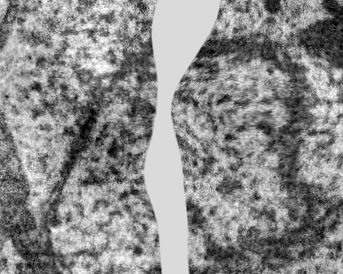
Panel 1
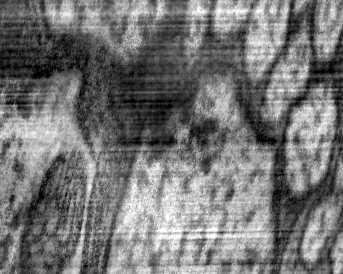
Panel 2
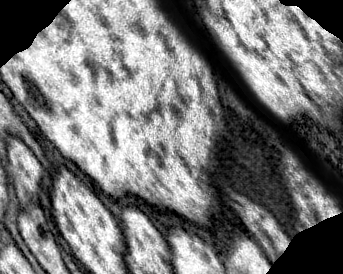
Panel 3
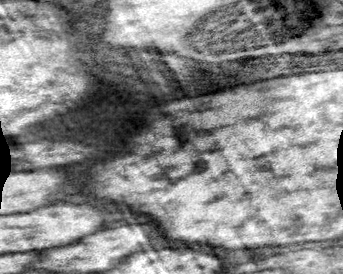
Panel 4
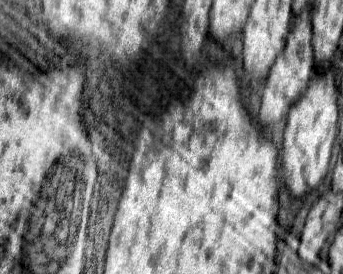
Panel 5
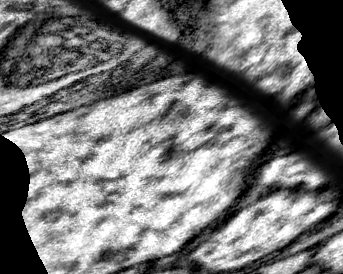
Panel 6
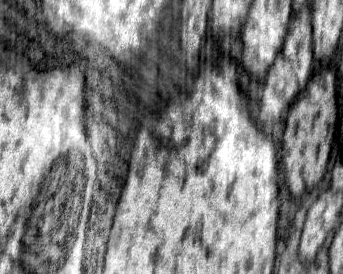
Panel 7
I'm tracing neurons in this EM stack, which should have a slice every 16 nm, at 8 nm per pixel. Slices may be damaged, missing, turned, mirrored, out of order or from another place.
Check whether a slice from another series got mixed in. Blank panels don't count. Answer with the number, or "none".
1

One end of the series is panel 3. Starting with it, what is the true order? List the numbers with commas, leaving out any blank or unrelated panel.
3, 6, 4, 7, 5, 2

